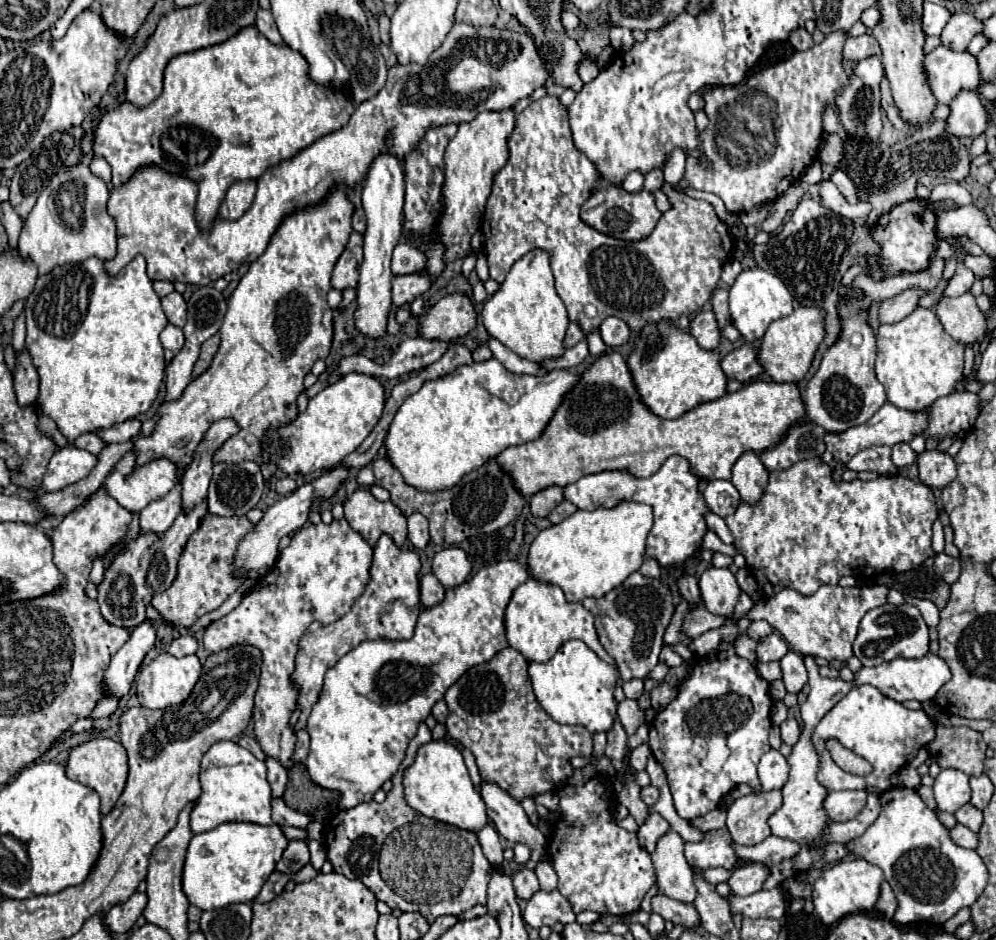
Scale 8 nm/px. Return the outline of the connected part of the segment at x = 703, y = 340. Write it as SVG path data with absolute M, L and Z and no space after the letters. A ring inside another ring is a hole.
M703 310L693 316L689 324L689 334L697 340L703 350L715 350L721 340L721 330L717 328L715 314L711 310Z

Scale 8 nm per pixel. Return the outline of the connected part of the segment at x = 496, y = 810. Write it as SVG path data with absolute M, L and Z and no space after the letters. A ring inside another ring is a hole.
M481 780L481 798L487 806L487 816L497 832L509 842L521 842L531 848L532 859L540 861L546 854L547 839L535 828L521 804L495 782Z

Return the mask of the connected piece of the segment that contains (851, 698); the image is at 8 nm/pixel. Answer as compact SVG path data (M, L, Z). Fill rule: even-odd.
M871 684L851 688L849 694L843 696L823 716L823 720L817 724L813 732L813 744L821 756L821 768L817 778L819 782L823 782L827 790L865 790L869 786L875 786L881 792L889 790L891 774L907 766L917 756L917 752L923 746L927 746L933 738L935 738L935 722L923 710L907 710L903 704L887 698ZM829 738L839 740L847 750L863 756L873 766L873 772L869 776L847 774L833 760L827 760L825 742Z

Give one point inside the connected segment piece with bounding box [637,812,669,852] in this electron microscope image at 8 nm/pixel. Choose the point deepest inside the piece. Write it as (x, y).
(656, 825)

